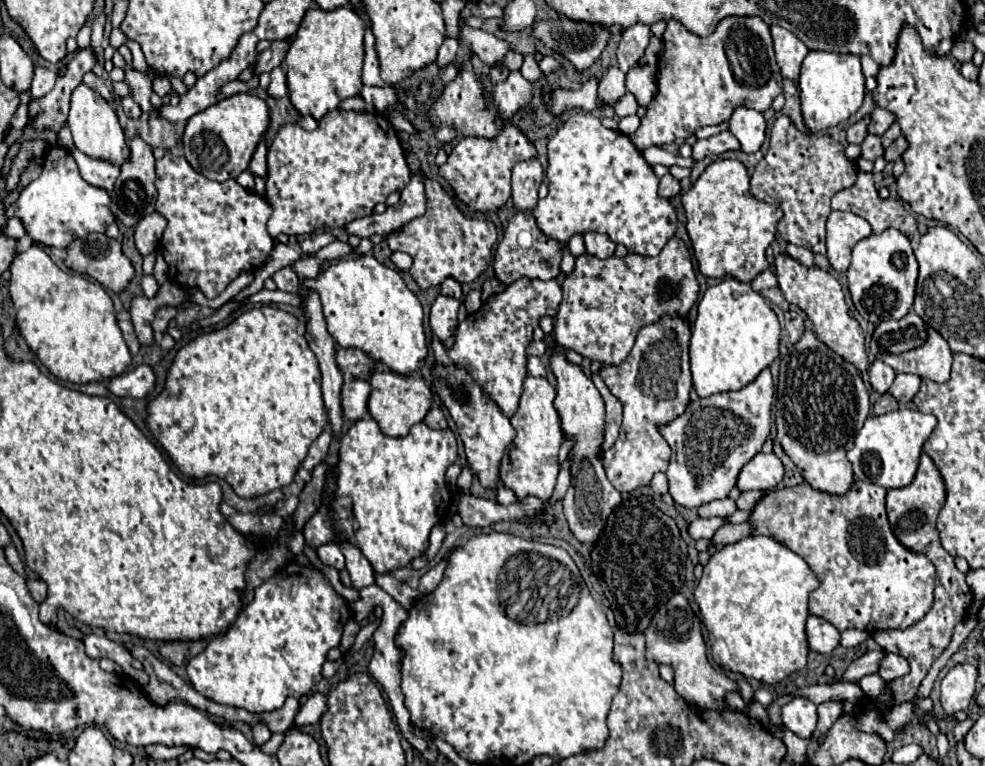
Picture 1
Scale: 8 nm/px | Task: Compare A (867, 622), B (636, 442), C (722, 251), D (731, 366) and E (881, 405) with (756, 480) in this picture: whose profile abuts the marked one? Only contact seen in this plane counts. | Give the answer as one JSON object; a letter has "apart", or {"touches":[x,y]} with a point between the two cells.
{"A":{"touches":[771,488]},"B":"apart","C":"apart","D":"apart","E":"apart"}

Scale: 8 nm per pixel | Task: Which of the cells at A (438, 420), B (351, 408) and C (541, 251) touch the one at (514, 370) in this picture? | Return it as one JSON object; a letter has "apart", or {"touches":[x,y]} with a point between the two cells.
{"A":"apart","B":"apart","C":{"touches":[531,278]}}

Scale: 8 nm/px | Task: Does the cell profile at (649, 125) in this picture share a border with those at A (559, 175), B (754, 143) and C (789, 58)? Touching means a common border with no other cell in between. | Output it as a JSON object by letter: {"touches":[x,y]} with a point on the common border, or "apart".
{"A":{"touches":[634,144]},"B":{"touches":[745,106]},"C":{"touches":[774,52]}}

